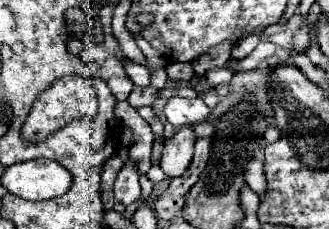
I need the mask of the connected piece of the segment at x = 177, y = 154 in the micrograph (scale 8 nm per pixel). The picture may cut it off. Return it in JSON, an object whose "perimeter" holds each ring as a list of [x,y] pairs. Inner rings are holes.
{"perimeter":[[[188,126],[180,128],[170,140],[164,142],[160,168],[164,170],[164,174],[168,178],[176,178],[176,176],[184,174],[184,170],[192,162],[194,144],[196,144],[196,134]]]}

